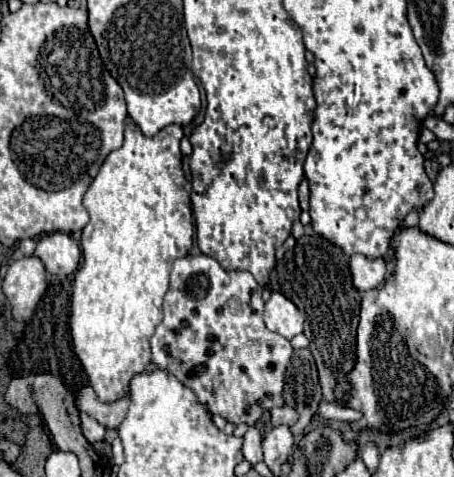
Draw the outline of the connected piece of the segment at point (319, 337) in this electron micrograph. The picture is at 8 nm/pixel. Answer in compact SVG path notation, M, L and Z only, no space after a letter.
M305 234L297 240L295 248L287 252L273 268L271 288L275 292L285 294L297 308L301 304L299 310L305 312L307 322L309 322L305 336L311 340L309 350L319 370L319 384L323 390L323 400L337 404L341 408L347 408L347 396L351 394L351 380L347 380L347 372L351 372L351 368L355 366L355 332L359 326L359 300L361 300L361 292L353 286L353 280L351 280L349 256L345 252L339 252L335 244L331 244L329 240L323 240L323 236L319 234Z

